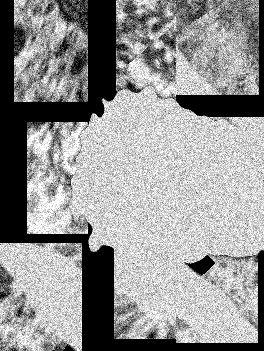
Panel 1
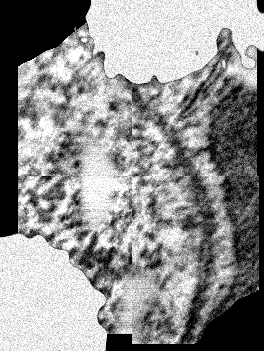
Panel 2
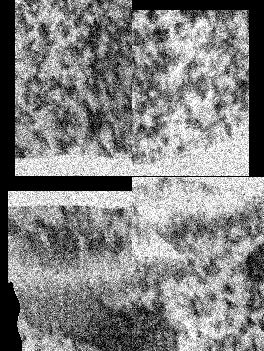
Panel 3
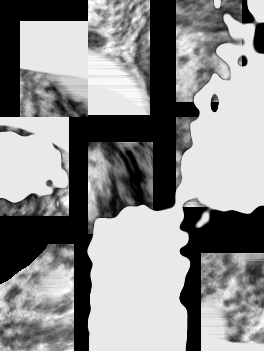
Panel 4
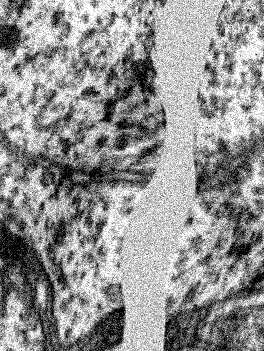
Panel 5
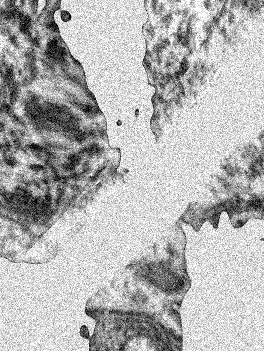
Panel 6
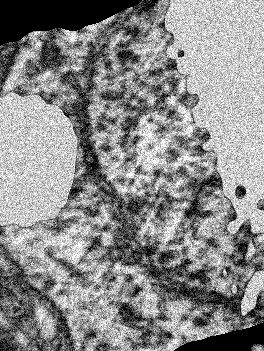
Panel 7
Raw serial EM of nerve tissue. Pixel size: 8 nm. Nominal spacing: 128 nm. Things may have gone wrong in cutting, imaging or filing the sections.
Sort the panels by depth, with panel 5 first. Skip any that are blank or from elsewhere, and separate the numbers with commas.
5, 4, 7, 1, 6, 3, 2

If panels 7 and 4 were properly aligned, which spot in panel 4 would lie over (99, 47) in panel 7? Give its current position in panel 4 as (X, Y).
(43, 112)

